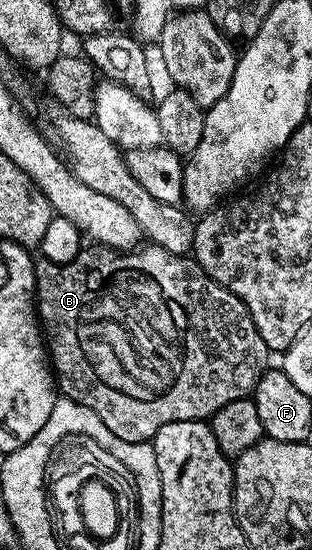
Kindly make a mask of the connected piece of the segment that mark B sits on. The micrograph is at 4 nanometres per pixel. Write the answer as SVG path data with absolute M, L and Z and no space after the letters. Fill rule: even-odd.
M151 243L131 251L88 248L80 252L69 265L55 265L53 261L43 259L35 262L36 307L56 384L63 396L75 398L78 395L80 404L93 409L102 419L102 423L106 423L106 427L110 427L110 431L118 435L118 439L151 442L156 432L166 427L166 423L210 419L219 409L226 407L226 403L234 403L243 397L251 398L255 394L261 373L269 368L270 350L266 343L262 343L262 335L258 335L258 327L254 327L254 319L242 299L238 299L226 287L210 279L195 259L182 253L171 253Z

